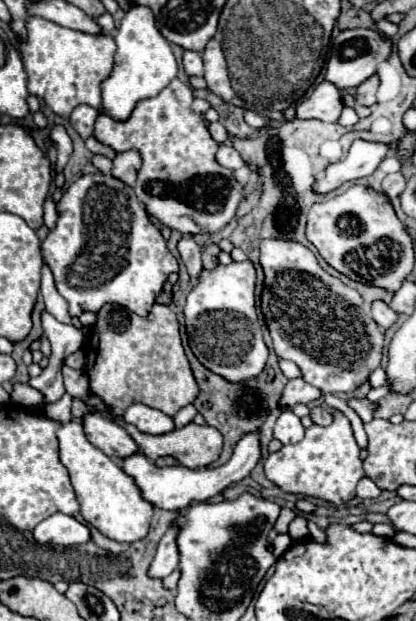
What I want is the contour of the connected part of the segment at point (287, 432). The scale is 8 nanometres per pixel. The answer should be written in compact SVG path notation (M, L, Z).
M285 410L279 414L277 422L275 422L275 428L273 428L273 436L281 442L281 444L295 444L303 438L303 424L301 420L291 412L291 410Z

